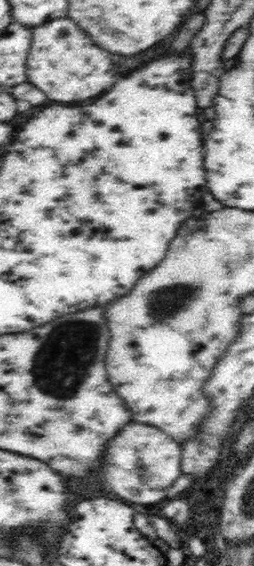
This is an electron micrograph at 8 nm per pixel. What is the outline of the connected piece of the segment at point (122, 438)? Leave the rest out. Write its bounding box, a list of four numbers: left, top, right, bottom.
[95,420,181,505]

